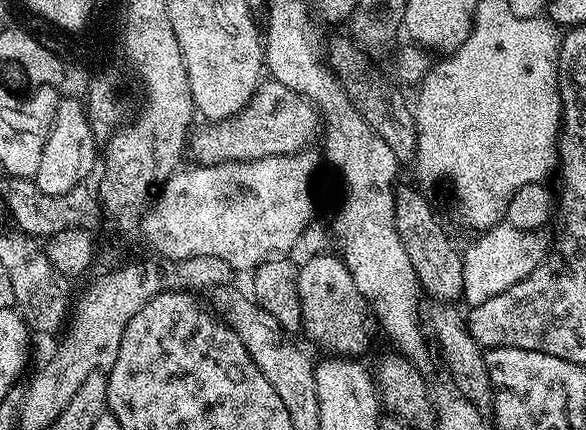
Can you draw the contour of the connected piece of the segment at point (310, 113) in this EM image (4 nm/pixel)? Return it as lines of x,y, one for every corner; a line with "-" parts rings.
271,78
265,79
256,93
252,95
251,104
247,104
235,118
209,123
200,133
190,140
190,152
197,156
201,165
231,164
242,160
261,160
267,156
291,156
294,152
305,151
308,144
321,131
322,116
302,94
290,90
290,86
282,86
282,82

